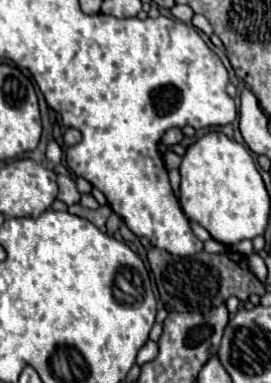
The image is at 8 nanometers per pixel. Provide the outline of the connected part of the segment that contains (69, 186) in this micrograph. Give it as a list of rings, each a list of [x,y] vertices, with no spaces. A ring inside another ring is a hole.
[[[57,175],[57,185],[59,185],[59,195],[57,199],[67,203],[67,205],[73,205],[73,203],[79,203],[79,197],[81,193],[75,189],[75,181],[67,175]]]

